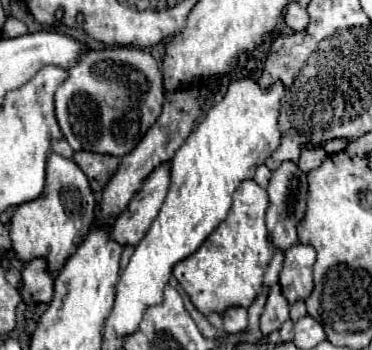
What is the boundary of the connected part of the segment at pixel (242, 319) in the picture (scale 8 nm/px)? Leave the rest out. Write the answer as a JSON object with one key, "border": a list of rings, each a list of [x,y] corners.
{"border":[[[241,306],[225,308],[221,318],[223,318],[223,328],[229,334],[237,334],[237,332],[243,332],[247,328],[247,310]]]}

